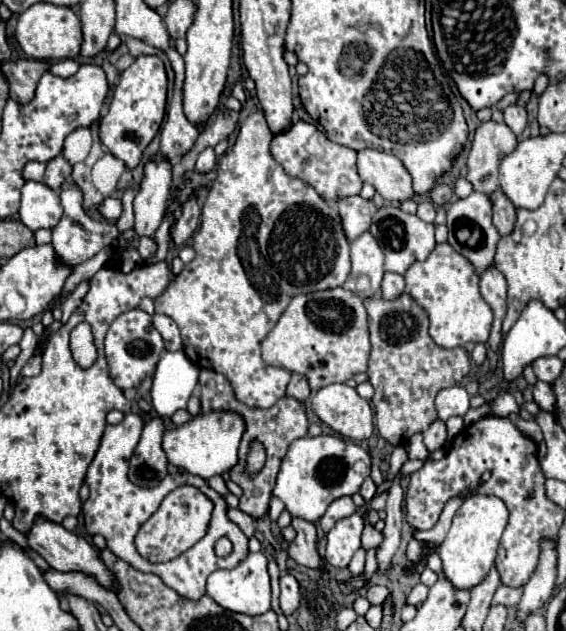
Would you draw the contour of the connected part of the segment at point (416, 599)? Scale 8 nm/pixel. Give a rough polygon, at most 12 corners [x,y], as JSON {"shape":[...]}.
{"shape":[[423,583],[413,587],[407,603],[421,605],[427,599],[427,587]]}

